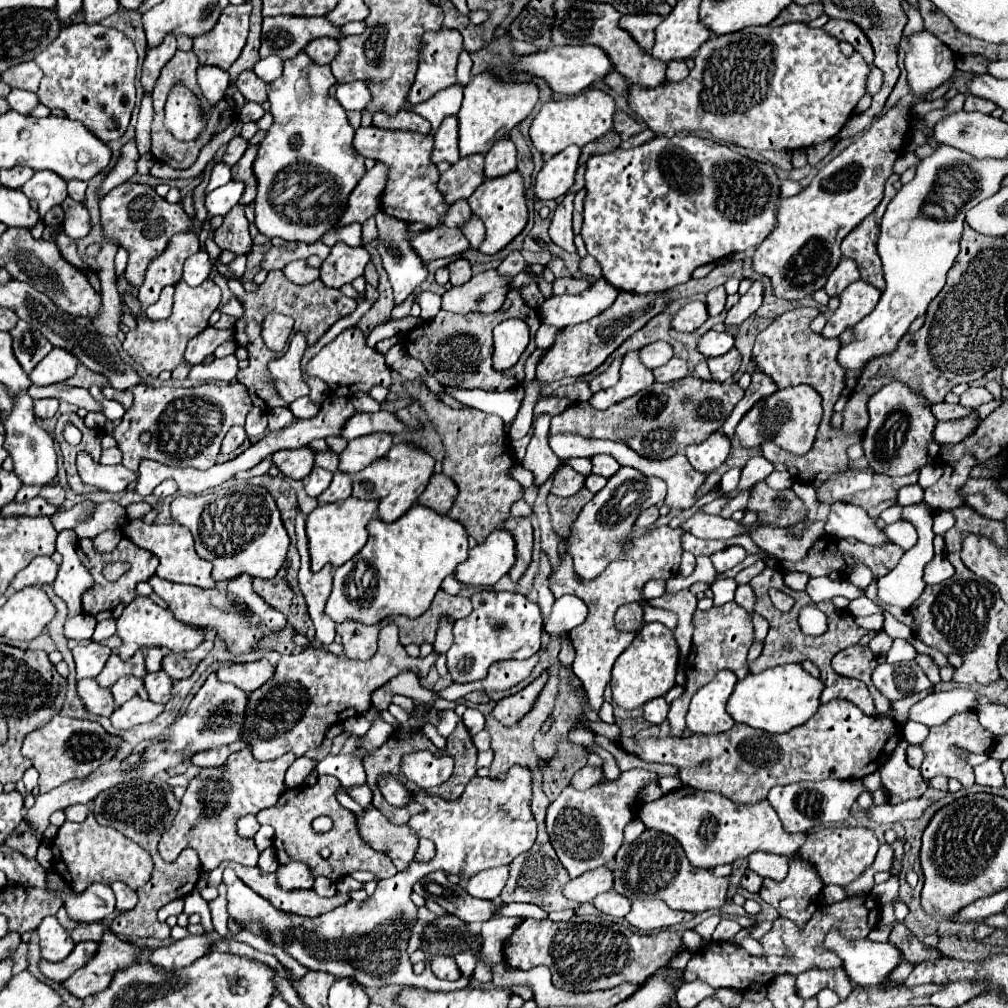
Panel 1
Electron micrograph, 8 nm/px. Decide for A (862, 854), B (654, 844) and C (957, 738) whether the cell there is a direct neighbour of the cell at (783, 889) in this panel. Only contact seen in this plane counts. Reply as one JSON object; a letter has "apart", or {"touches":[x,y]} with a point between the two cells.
{"A":{"touches":[812,867]},"B":"apart","C":"apart"}

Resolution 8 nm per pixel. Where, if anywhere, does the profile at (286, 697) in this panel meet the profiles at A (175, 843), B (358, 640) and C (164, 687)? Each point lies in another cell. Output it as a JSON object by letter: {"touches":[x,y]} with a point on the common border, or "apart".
{"A":{"touches":[271,759]},"B":{"touches":[367,659]},"C":"apart"}

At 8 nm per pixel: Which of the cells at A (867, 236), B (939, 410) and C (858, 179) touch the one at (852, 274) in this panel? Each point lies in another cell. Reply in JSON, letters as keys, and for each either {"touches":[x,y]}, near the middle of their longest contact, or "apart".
{"A":{"touches":[854,263]},"B":"apart","C":{"touches":[832,272]}}

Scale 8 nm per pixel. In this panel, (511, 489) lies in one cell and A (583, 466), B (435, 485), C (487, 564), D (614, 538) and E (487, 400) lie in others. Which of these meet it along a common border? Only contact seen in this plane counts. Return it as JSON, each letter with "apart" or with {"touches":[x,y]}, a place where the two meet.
{"A":"apart","B":{"touches":[456,487]},"C":{"touches":[488,534]},"D":"apart","E":{"touches":[488,413]}}

